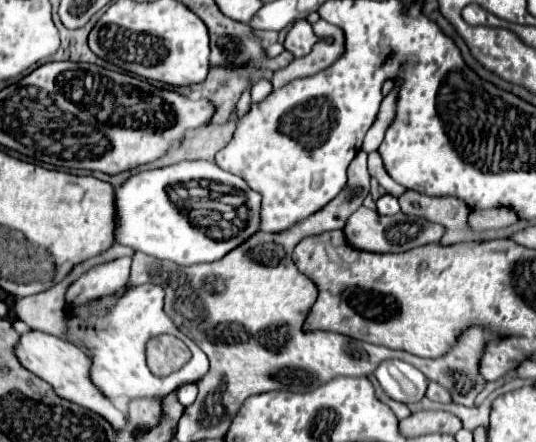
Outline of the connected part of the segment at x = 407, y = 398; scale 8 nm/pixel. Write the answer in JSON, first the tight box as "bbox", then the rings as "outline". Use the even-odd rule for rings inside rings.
{"bbox":[374,360,428,404],"outline":[[[402,360],[382,362],[374,376],[378,378],[384,392],[402,404],[420,402],[428,388],[426,376],[418,368]]]}

